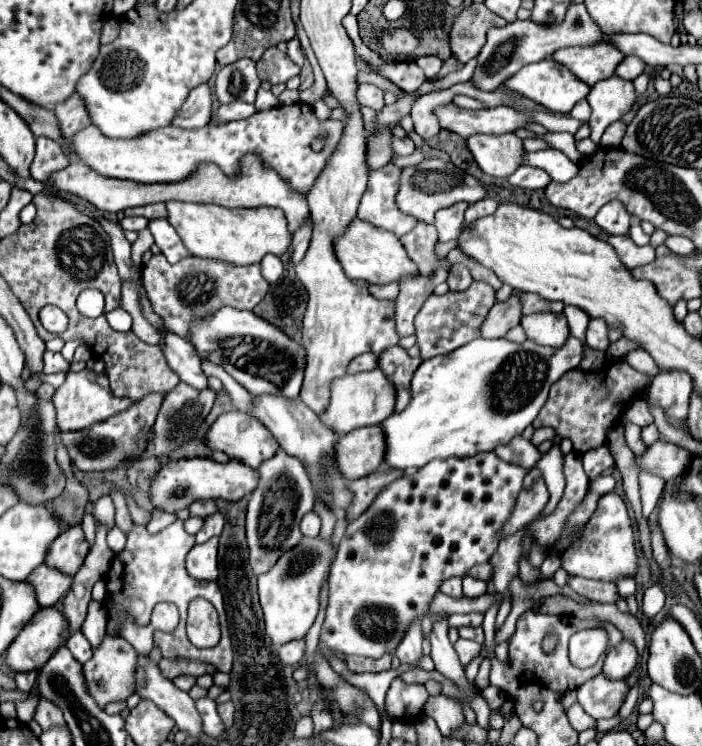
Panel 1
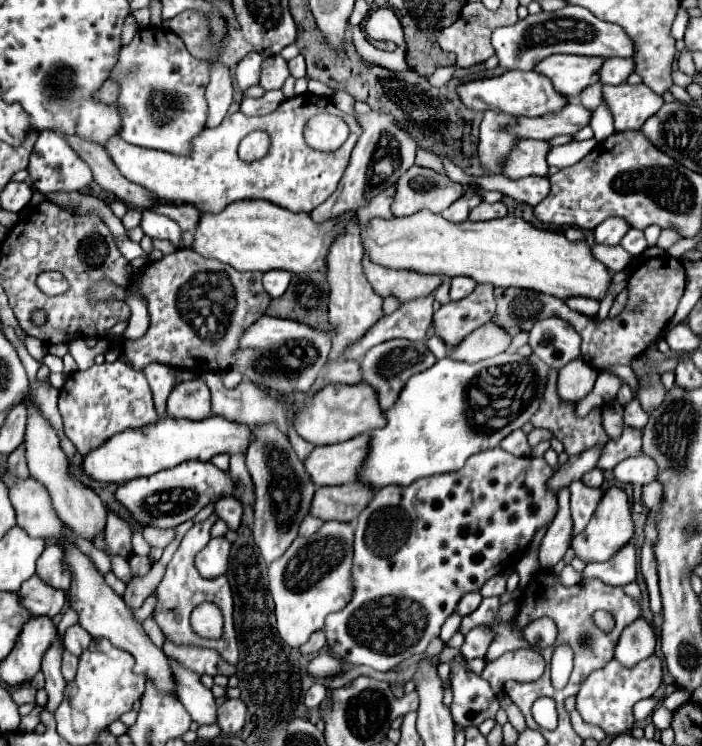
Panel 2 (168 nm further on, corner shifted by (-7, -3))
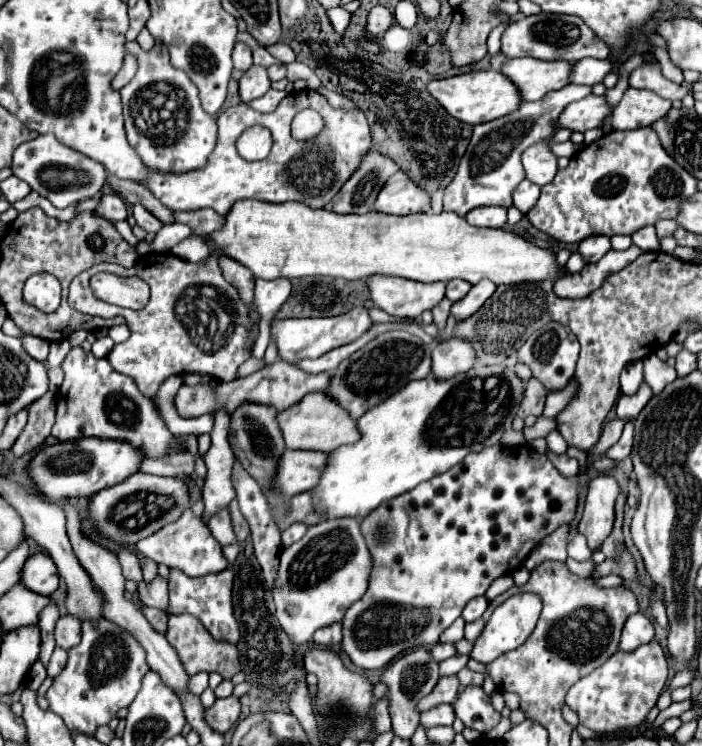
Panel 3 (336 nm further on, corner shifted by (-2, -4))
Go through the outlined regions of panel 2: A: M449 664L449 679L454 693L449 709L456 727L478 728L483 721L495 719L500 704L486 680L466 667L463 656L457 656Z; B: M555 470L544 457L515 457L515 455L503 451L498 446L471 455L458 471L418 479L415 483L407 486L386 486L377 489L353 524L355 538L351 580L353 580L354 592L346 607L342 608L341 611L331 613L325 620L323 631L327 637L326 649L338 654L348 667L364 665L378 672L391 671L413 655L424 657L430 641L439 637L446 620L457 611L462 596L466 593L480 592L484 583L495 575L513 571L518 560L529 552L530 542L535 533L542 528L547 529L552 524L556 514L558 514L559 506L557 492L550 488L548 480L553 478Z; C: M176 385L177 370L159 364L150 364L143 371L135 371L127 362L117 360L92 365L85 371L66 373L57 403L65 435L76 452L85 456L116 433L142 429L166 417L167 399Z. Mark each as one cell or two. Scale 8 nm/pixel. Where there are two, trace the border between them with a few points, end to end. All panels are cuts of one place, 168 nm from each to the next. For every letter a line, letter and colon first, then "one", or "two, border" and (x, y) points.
A: one
B: one
C: two, border (141, 371), (151, 391), (155, 412), (160, 417)

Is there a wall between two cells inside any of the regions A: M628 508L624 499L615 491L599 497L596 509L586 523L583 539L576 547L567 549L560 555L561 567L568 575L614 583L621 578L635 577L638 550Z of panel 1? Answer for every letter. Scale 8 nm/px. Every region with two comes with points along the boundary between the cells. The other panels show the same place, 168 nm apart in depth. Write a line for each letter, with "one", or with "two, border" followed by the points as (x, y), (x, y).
A: one

